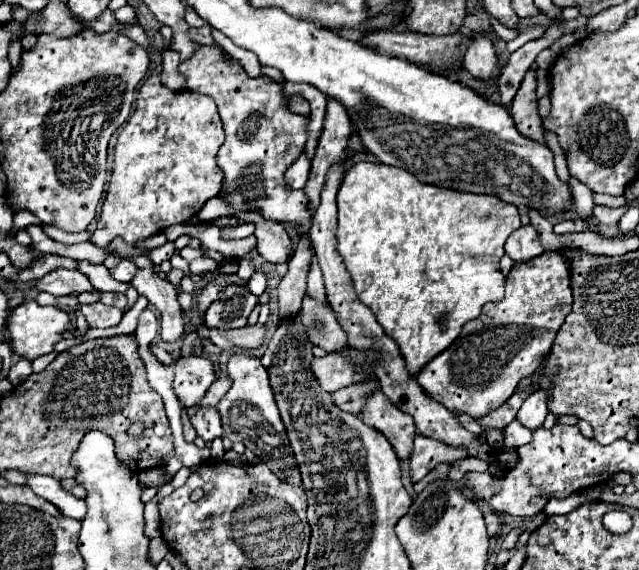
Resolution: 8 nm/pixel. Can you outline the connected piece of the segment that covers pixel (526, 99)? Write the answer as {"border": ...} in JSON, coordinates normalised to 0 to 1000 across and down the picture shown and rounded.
{"border":[[[836,118],[823,128],[804,177],[798,188],[798,198],[804,202],[808,223],[814,226],[817,237],[826,237],[829,244],[839,244],[851,251],[848,240],[848,209],[842,202],[842,174],[836,167],[839,156],[839,139],[836,139]]]}

